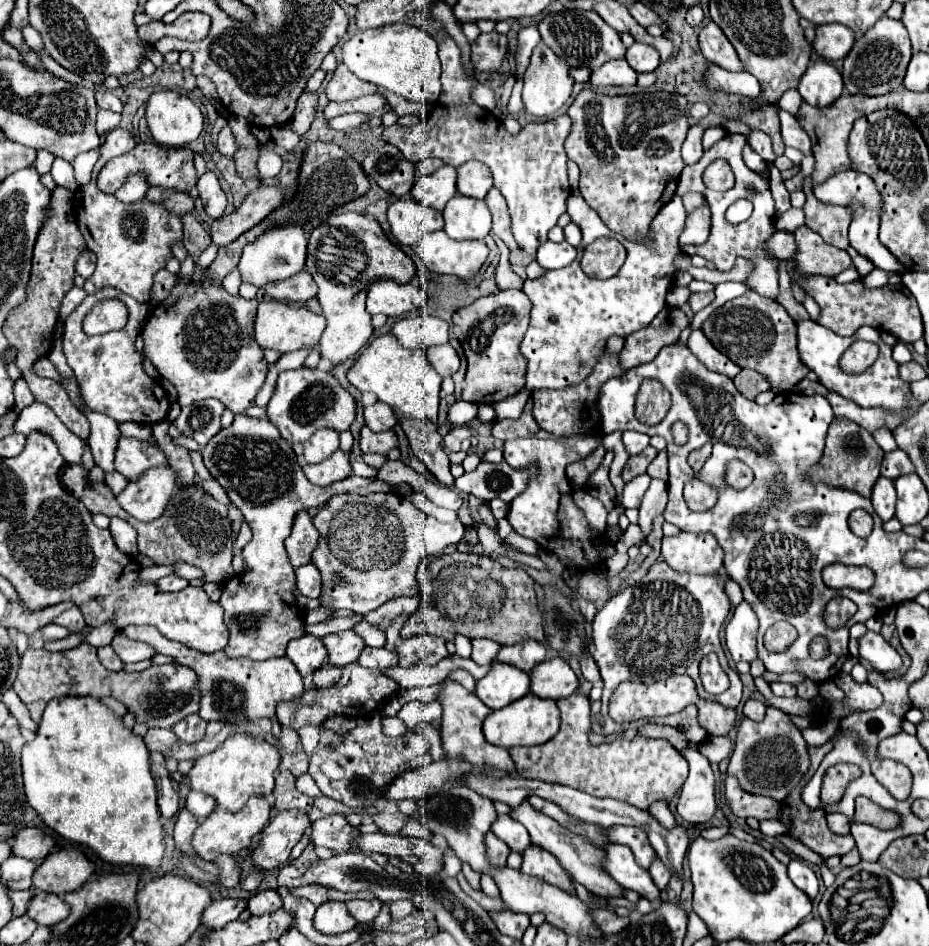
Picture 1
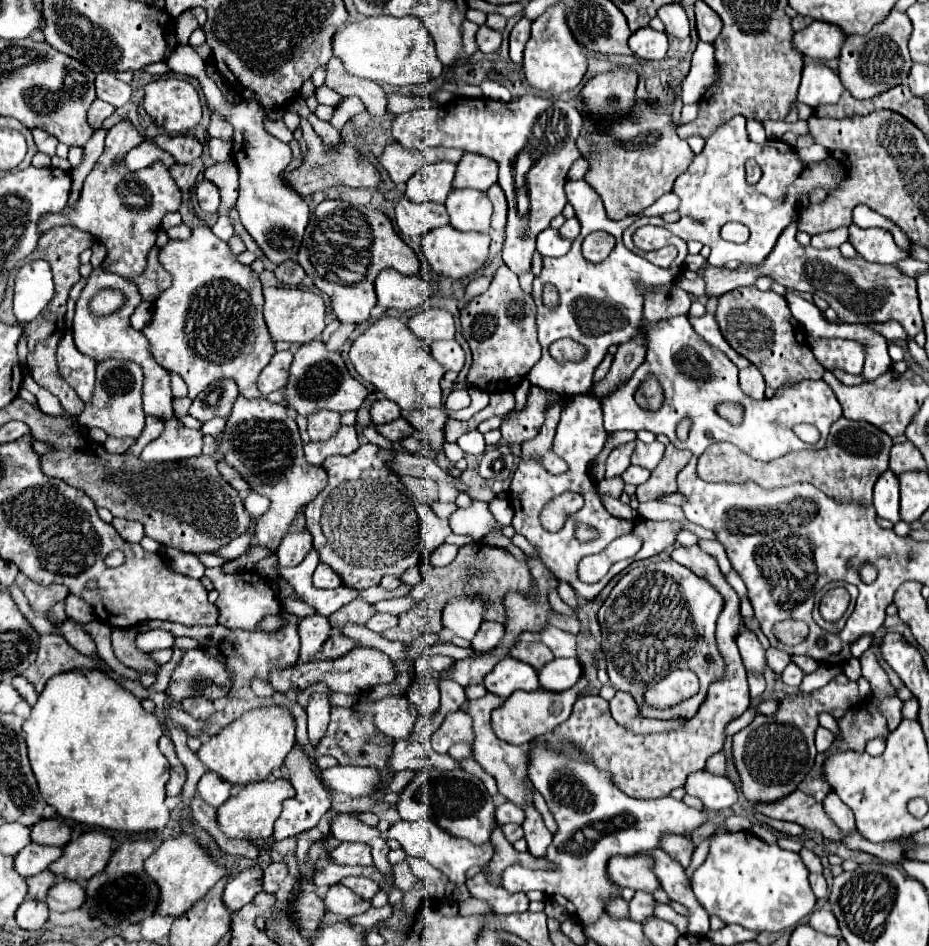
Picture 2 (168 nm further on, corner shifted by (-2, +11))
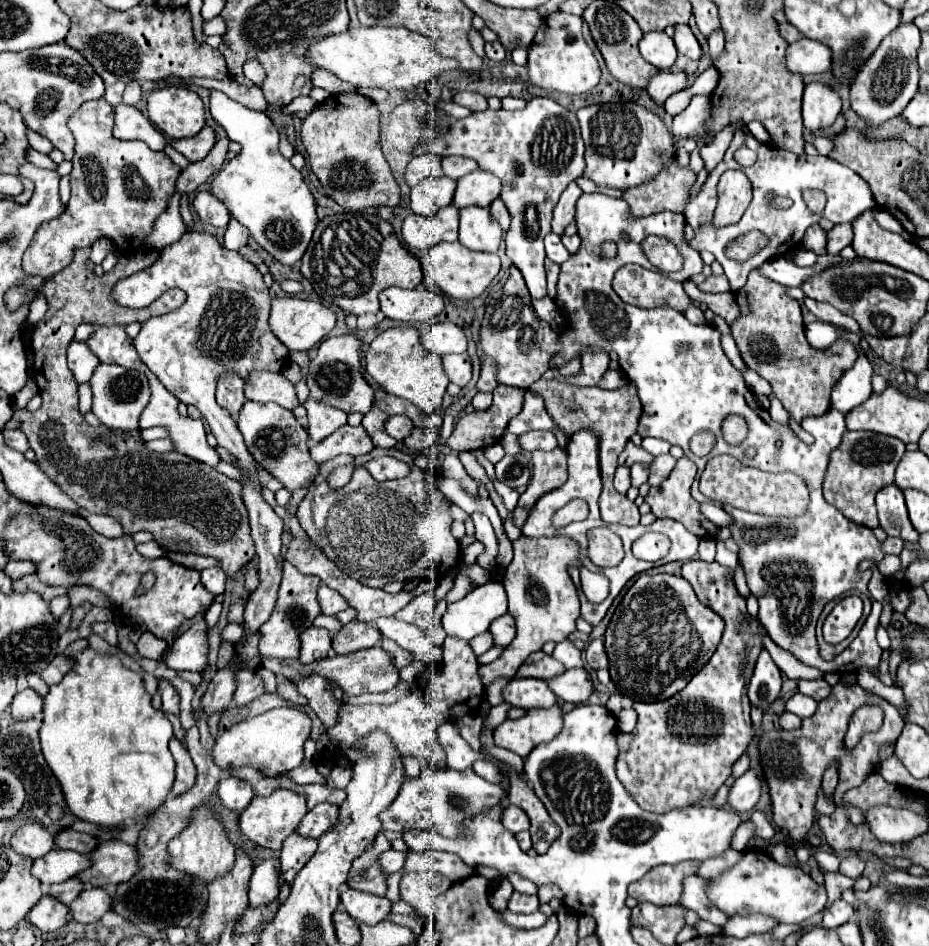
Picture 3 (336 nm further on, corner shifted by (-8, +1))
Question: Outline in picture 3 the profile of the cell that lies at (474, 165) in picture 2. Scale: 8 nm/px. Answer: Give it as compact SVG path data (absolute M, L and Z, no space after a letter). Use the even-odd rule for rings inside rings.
M476 170L458 180L458 188L454 192L454 206L490 206L500 196L500 180L484 170Z

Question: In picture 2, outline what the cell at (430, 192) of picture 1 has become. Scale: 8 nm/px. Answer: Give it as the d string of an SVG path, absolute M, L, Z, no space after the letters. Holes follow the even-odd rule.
M436 162L422 166L406 182L406 198L412 202L446 202L452 190L456 166L452 162Z

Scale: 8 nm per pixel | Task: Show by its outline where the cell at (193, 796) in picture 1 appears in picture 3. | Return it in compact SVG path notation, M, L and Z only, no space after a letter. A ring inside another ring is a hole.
M230 776L230 778L220 780L218 796L226 808L242 812L254 798L254 790L246 780L238 780L238 778Z

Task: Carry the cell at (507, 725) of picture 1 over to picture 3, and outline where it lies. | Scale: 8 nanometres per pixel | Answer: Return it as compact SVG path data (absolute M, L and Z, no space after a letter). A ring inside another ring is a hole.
M560 704L548 710L528 710L518 720L504 720L494 730L494 744L526 758L538 744L550 742L562 730Z

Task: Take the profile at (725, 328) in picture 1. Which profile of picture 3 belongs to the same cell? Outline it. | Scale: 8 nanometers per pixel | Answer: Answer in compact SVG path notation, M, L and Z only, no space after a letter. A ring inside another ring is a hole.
M758 270L750 272L746 286L742 290L738 290L734 296L736 296L736 302L740 306L742 316L732 324L732 336L736 340L736 346L738 346L744 362L748 364L748 368L758 372L764 380L770 382L772 396L782 402L782 406L788 410L788 414L796 422L802 422L802 418L806 418L806 416L826 414L830 410L830 392L832 392L834 384L840 380L840 376L848 368L854 366L854 362L858 358L854 344L850 340L838 338L828 350L810 348L810 344L804 336L802 312L800 312L798 300L790 298L784 286L780 286L778 282L772 282L770 278L764 278Z

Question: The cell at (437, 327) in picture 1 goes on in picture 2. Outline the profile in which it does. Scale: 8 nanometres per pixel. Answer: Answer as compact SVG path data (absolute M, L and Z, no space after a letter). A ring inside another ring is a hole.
M428 308L418 312L406 322L406 326L426 344L454 338L454 318L448 310L442 308Z

